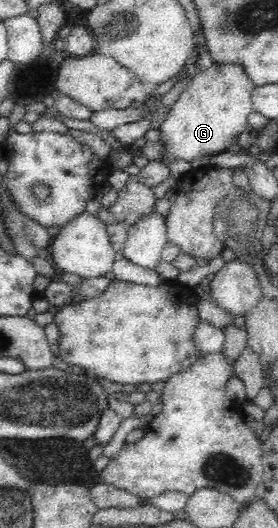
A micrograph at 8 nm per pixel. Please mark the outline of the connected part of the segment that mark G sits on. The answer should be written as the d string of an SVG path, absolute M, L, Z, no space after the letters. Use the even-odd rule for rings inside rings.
M238 63L214 64L205 71L196 72L160 122L158 142L163 145L163 154L157 161L167 165L181 159L192 163L196 159L234 151L239 137L247 130L248 115L253 112L251 94L254 89L250 77Z

